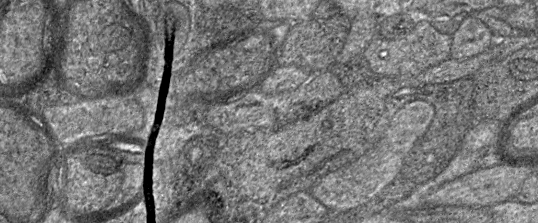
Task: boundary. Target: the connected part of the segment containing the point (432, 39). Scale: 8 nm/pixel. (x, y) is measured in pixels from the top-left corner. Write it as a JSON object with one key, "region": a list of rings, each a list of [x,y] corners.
{"region":[[[417,19],[412,30],[401,38],[385,39],[377,35],[363,51],[362,55],[375,75],[384,77],[417,76],[422,71],[450,58],[452,36],[439,32],[429,19]]]}

